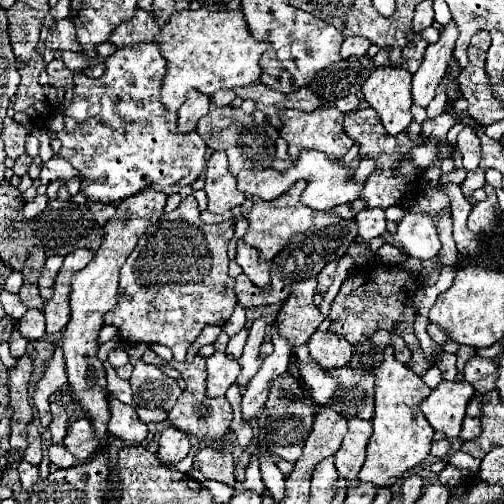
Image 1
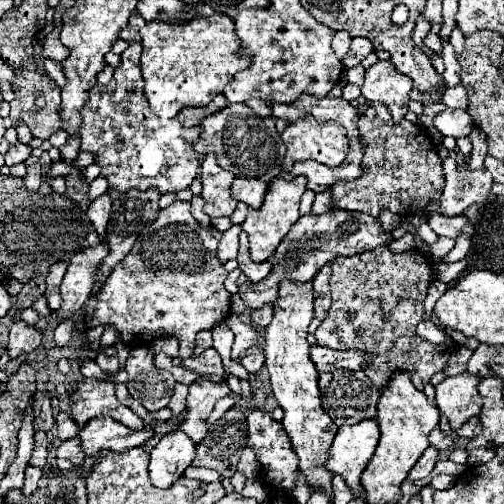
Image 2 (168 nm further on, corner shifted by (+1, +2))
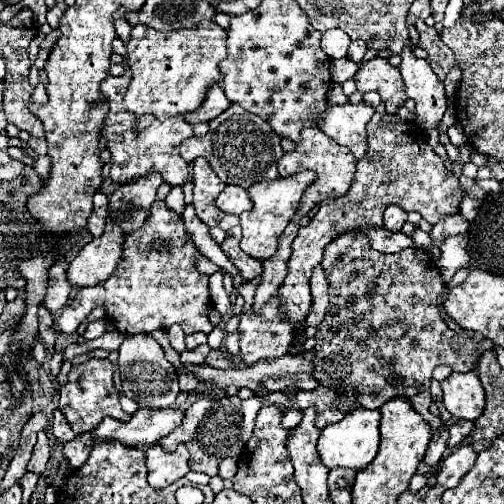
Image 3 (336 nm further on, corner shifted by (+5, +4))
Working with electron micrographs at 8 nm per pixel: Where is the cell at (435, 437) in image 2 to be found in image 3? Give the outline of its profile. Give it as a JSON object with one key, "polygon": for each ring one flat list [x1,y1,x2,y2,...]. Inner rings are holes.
{"polygon":[[346,232,326,246,322,268,330,284,330,308,314,336,316,344,312,376,316,382,336,390,352,388,360,396,360,404,364,408,380,408,392,398,406,398,436,432,444,422,430,414,432,370,440,364,446,364,456,372,474,370,484,336,472,330,462,330,456,334,444,324,436,302,444,290,444,280,432,256,420,248,406,248,398,254,382,254,368,244,368,236,362,232]]}

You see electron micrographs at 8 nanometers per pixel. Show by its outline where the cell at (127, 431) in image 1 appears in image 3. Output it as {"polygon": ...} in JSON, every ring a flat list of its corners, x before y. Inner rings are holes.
{"polygon":[[90,358,84,364,72,366,72,370,68,374,68,384,60,388,60,412,68,418,72,430,76,434,94,430,96,424,100,424,100,420,104,420,104,416,118,418,118,420,130,420,130,416,120,408,118,392,112,384,112,374,114,374,114,366,110,360]]}

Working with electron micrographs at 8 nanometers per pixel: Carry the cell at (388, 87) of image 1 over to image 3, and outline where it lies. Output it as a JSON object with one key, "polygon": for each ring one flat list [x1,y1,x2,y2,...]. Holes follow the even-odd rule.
{"polygon":[[372,58,360,66,360,70,354,76,356,88,360,92,376,90,382,96,382,102,386,106,388,114,396,114,408,100,404,92,404,80,400,76,400,70,390,66,388,58]]}

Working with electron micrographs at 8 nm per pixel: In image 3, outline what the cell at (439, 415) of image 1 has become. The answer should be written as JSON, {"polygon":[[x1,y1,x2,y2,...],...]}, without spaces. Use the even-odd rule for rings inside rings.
{"polygon":[[452,372,450,378,442,382,442,402,454,418,476,420,484,410,484,388,476,372]]}

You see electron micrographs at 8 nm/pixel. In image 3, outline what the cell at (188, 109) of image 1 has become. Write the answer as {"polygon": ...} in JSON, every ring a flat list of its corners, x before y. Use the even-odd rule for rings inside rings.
{"polygon":[[212,84,212,88,208,88,208,96,204,98,204,104,200,104,198,110,186,114,186,120,188,120,190,124,210,122,210,120,216,118,218,114,222,114,228,106,230,106,230,100,224,96,222,88,220,88,218,84]]}

